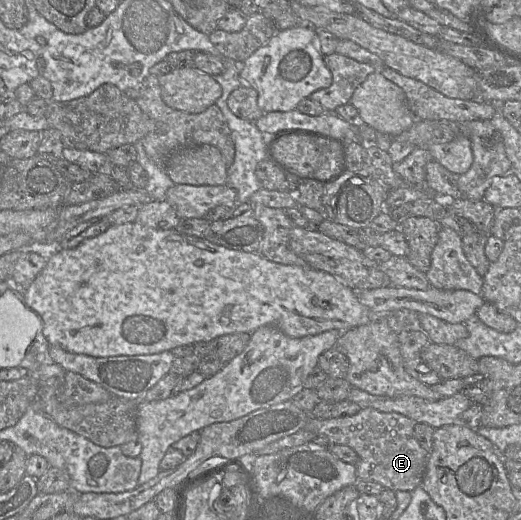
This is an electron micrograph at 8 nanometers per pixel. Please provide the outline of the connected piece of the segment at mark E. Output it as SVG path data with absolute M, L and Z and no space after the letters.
M363 408L353 416L330 419L309 418L304 430L325 436L335 444L351 447L358 455L358 480L372 481L392 491L412 492L420 486L426 473L428 454L415 438L416 422L395 412L385 413Z

